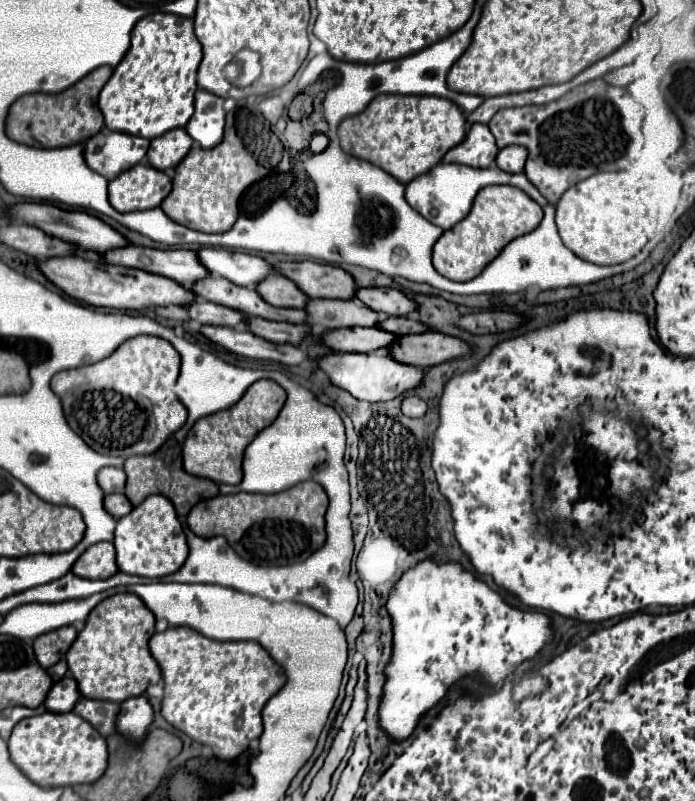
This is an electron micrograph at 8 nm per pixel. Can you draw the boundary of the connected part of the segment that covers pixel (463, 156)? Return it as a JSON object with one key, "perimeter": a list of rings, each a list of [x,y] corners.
{"perimeter":[[[473,125],[469,129],[469,133],[465,135],[465,139],[449,149],[443,157],[445,163],[463,163],[467,167],[475,167],[475,169],[483,169],[489,167],[495,161],[497,155],[497,145],[495,145],[495,137],[491,135],[487,125]]]}

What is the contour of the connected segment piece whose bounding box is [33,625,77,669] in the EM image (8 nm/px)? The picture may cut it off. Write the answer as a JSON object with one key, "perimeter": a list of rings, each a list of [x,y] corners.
{"perimeter":[[[71,625],[63,629],[55,629],[55,633],[45,633],[43,637],[37,637],[33,643],[33,649],[43,669],[49,669],[55,663],[59,663],[69,651],[75,637],[77,637],[77,631]]]}

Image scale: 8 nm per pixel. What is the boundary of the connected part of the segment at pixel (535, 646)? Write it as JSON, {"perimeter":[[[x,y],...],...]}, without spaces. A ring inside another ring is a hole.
{"perimeter":[[[423,561],[415,569],[413,575],[407,571],[397,581],[387,601],[395,625],[395,653],[385,669],[387,681],[379,723],[395,741],[407,739],[415,731],[419,717],[435,707],[463,675],[479,675],[489,683],[497,683],[513,673],[519,663],[535,657],[553,637],[549,617],[509,607],[498,591],[473,579],[459,565]]]}

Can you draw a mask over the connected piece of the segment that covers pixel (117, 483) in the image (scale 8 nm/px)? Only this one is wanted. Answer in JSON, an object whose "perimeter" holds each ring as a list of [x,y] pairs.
{"perimeter":[[[103,467],[97,475],[97,481],[105,495],[121,493],[125,489],[125,471],[119,467]]]}

